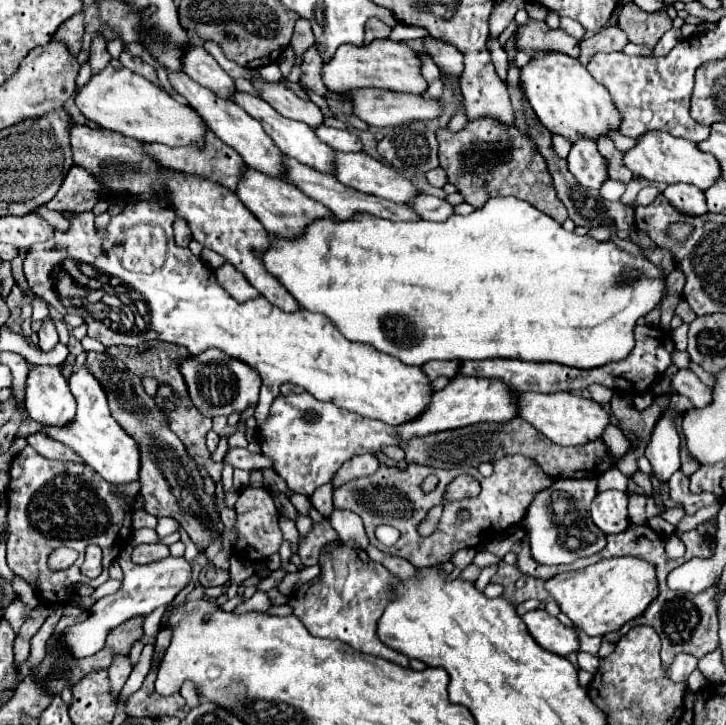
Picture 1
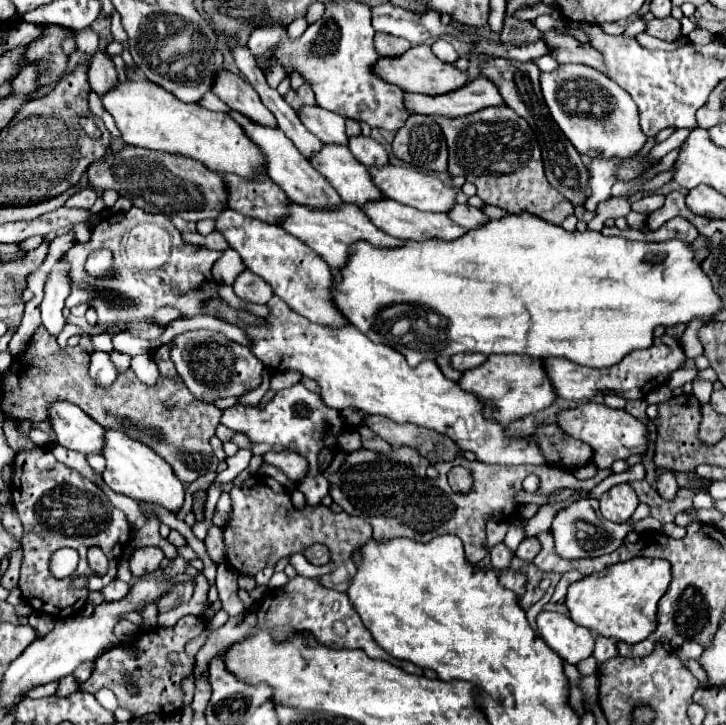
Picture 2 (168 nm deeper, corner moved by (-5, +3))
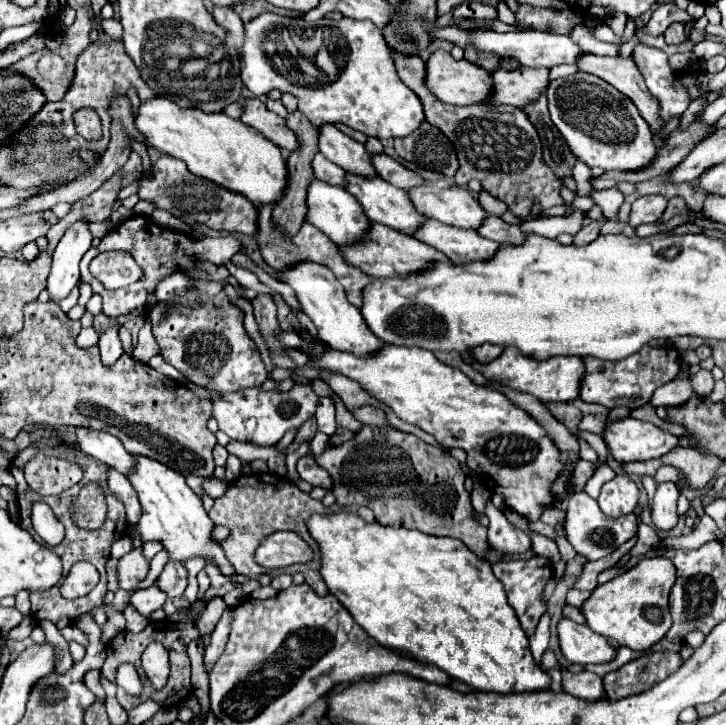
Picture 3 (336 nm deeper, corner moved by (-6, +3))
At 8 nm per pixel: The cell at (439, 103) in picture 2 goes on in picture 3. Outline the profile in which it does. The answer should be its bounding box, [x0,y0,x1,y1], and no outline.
[486,68,548,108]

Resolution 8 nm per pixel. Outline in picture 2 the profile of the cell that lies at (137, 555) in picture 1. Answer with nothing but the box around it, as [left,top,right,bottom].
[129,546,163,578]

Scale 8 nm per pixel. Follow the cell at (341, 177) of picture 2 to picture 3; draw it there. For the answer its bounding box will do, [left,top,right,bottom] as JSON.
[344,172,424,234]

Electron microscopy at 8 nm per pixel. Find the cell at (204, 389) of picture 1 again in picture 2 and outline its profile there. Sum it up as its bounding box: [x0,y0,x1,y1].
[171,330,263,402]

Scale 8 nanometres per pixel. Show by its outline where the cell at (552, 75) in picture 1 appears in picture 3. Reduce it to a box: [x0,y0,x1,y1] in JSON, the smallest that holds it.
[546,72,656,170]

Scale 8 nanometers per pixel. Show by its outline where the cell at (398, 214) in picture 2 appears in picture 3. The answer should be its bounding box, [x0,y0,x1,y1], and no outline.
[412,218,498,262]

